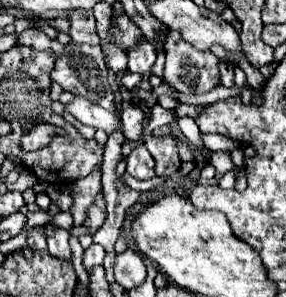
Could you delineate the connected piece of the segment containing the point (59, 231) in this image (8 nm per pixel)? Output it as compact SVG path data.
M56 227L54 235L48 237L48 251L50 251L50 255L54 255L58 259L64 259L64 261L72 261L68 239L70 239L70 233L66 229L62 229L62 227Z

